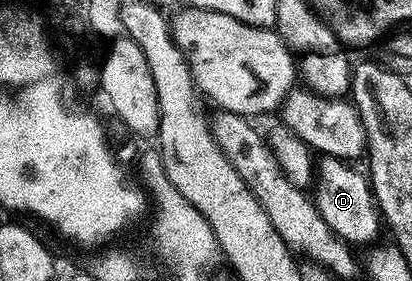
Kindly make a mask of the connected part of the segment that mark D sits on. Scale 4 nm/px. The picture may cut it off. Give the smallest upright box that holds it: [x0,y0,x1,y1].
[311,155,383,245]

